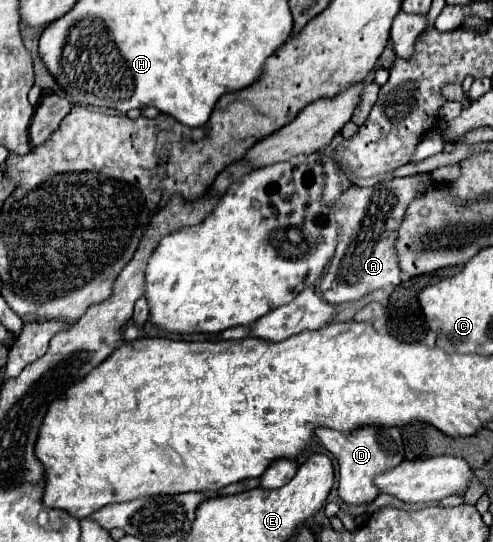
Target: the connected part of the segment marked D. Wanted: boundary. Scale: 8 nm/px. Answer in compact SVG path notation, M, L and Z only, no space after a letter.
M319 427L315 431L323 447L333 453L333 457L339 463L339 497L347 505L367 505L371 503L377 495L379 489L375 485L375 477L397 467L403 461L403 441L397 429L381 429L381 427L363 427L357 429L349 435L333 431L333 429L323 429Z

